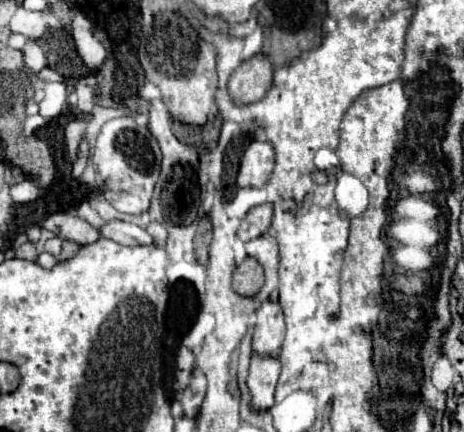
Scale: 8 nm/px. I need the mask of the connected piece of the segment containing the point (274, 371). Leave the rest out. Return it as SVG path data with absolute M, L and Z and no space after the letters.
M255 355L249 365L247 387L251 393L249 405L255 411L269 411L273 407L273 391L279 379L281 365L277 357L259 357Z

